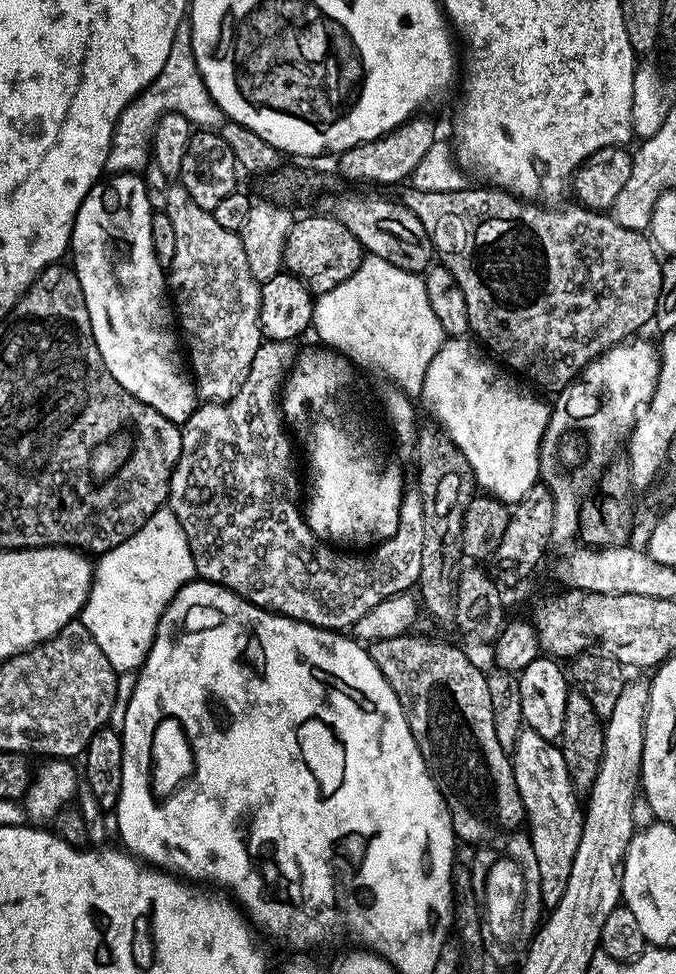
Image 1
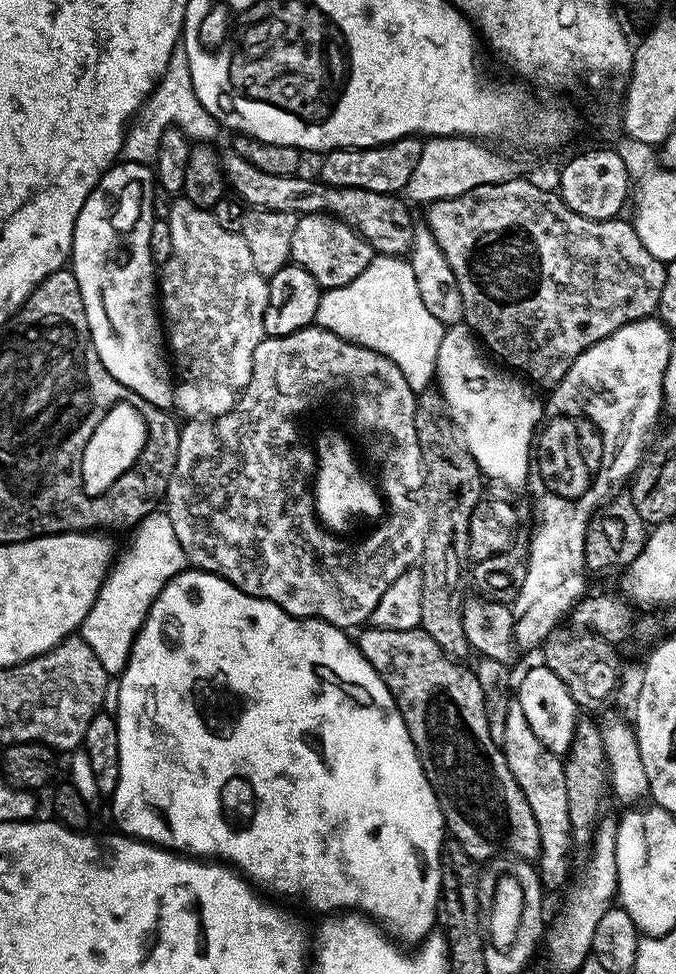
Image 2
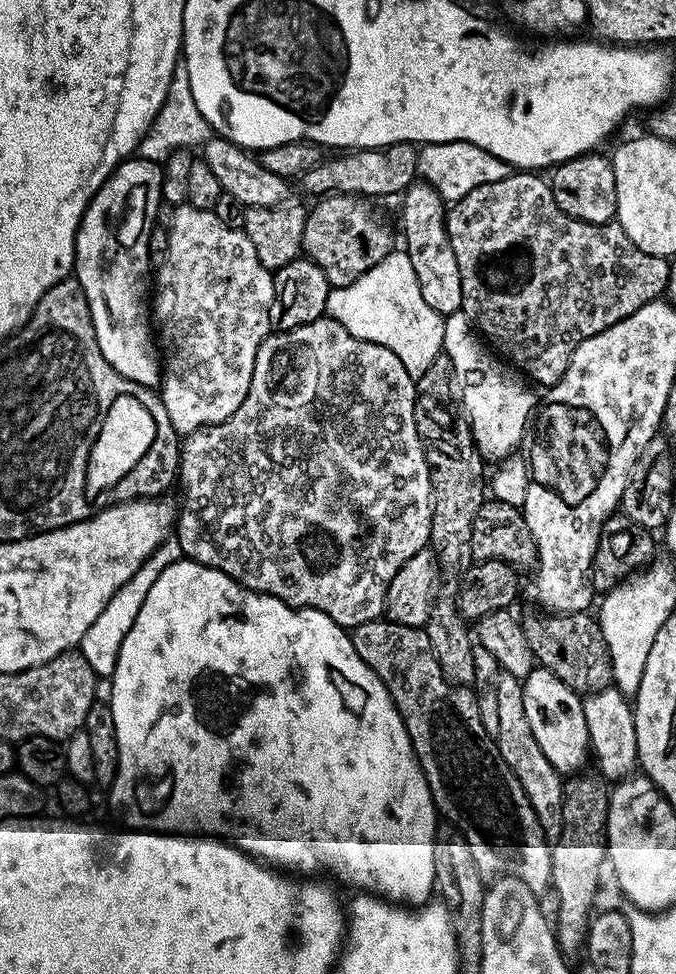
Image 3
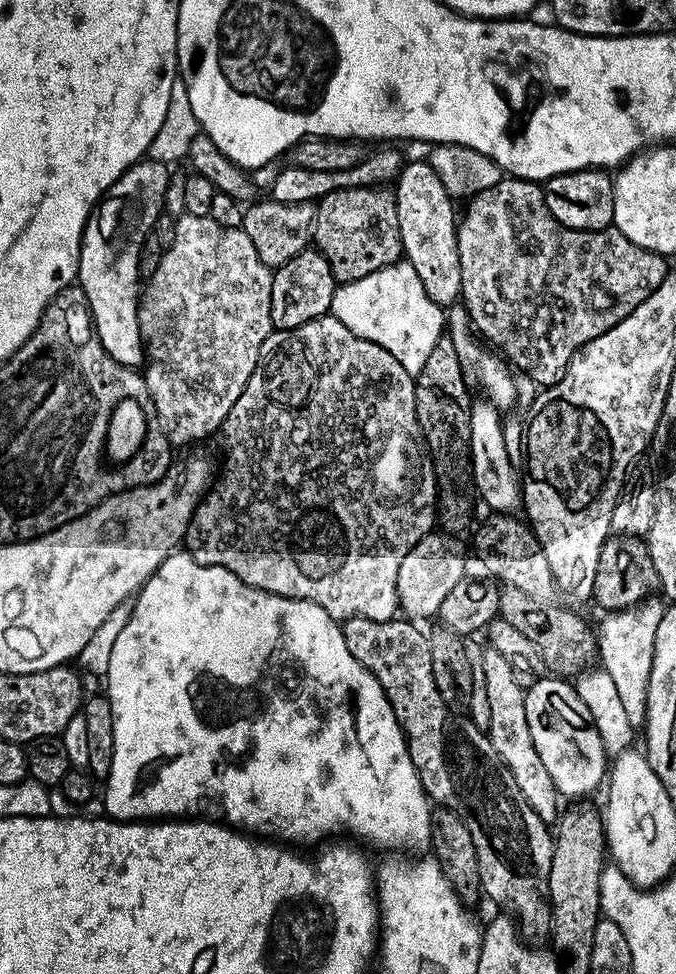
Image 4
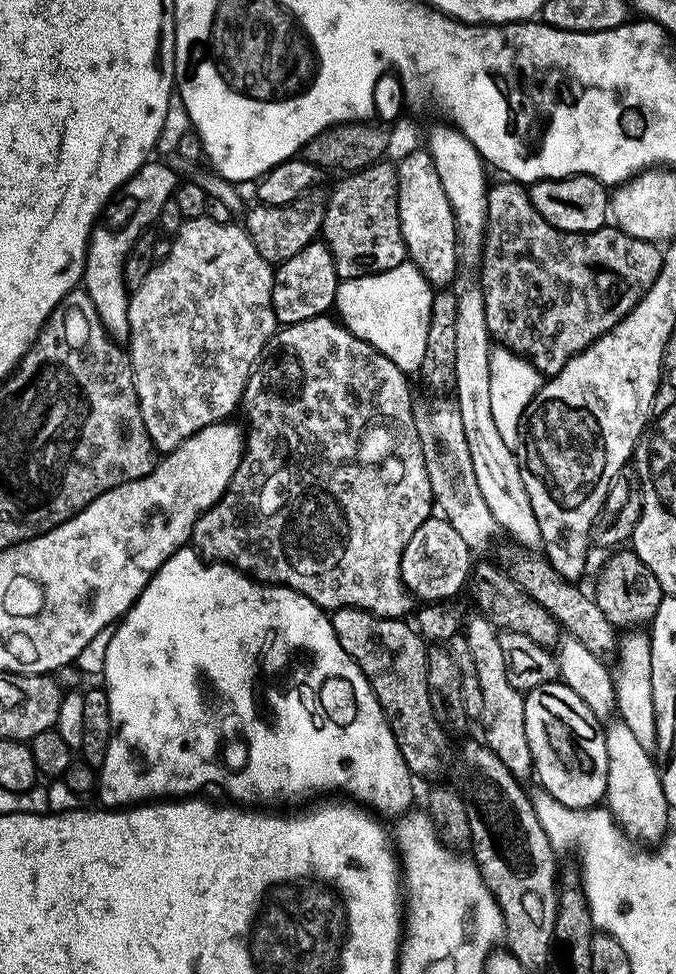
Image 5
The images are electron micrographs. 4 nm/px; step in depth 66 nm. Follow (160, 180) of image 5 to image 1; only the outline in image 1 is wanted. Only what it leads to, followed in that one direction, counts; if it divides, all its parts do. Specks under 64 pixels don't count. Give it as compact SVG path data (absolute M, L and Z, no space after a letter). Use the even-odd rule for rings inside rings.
M118 172L97 180L72 227L70 264L82 282L82 298L90 310L90 330L94 330L98 354L102 354L106 370L114 374L114 382L134 394L138 402L146 402L182 426L196 411L198 397L178 351L178 321L173 309L164 305L166 268L159 264L151 241L153 213L143 175Z

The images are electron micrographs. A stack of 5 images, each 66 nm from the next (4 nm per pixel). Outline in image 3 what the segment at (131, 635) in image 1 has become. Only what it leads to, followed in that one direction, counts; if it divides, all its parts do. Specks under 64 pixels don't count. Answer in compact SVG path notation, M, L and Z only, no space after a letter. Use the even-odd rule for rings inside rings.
M175 538L165 540L160 545L160 549L136 571L134 578L130 578L130 582L123 584L110 598L110 602L106 602L106 610L102 610L98 618L94 618L94 626L86 630L86 634L79 642L78 651L84 655L86 662L90 662L90 670L94 670L97 677L112 677L118 662L118 654L122 650L122 642L126 634L130 634L130 626L134 626L134 618L138 618L138 610L142 610L142 602L146 602L146 594L150 594L150 586L154 586L162 570L176 563L181 556L180 541Z

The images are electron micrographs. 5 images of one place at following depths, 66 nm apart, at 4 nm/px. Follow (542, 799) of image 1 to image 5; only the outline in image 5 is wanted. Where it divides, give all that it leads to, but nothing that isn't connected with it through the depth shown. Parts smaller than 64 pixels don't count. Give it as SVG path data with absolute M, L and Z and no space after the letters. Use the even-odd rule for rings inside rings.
M476 614L472 625L466 628L468 645L470 646L471 671L478 678L478 686L482 686L482 714L478 717L478 724L484 727L483 743L501 760L512 775L517 778L531 777L532 755L530 742L526 742L526 722L524 721L524 697L514 686L510 686L508 677L508 663L502 654L500 632L495 624L483 614Z

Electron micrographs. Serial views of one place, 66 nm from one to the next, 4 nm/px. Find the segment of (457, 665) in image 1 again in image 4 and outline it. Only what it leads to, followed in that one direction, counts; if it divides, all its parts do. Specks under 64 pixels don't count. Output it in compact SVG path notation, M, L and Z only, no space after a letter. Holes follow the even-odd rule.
M350 618L343 621L344 637L346 638L346 646L350 650L350 654L354 654L354 658L362 667L370 674L374 674L374 678L378 682L378 686L382 686L382 690L386 694L386 698L390 702L390 706L394 710L396 720L400 724L400 728L404 732L404 740L408 744L408 753L410 754L410 762L414 762L414 770L418 770L418 778L424 787L424 793L428 795L429 801L433 805L441 808L449 808L458 814L458 818L462 818L462 822L466 822L466 826L470 829L470 834L474 838L474 850L478 850L478 866L480 867L480 886L485 897L489 896L496 904L501 904L501 909L507 910L514 917L520 934L530 942L540 942L540 939L547 937L552 930L552 907L548 901L548 879L550 878L550 862L552 861L552 846L554 843L553 833L550 831L549 825L542 822L542 818L538 818L538 814L534 814L534 810L530 806L530 802L526 802L526 798L522 798L522 790L518 790L518 782L514 782L514 774L510 774L510 770L506 766L506 762L502 762L502 758L498 758L498 754L494 750L494 746L488 740L488 733L485 729L474 726L474 722L468 719L467 715L460 714L455 716L451 712L449 701L442 698L442 694L438 690L438 686L434 684L434 670L430 662L430 646L428 645L428 637L422 631L419 632L417 625L407 618L393 618L386 622L374 622L374 618Z

